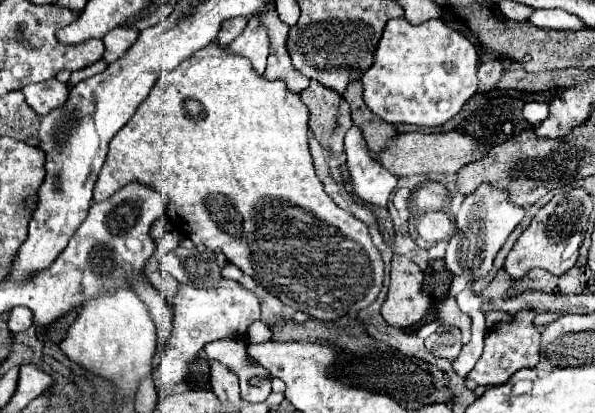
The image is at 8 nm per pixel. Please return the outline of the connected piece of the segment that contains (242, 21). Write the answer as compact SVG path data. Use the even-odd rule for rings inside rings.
M235 17L231 21L223 21L223 29L219 31L219 37L215 39L215 43L219 43L219 47L227 47L237 35L243 33L245 25L247 25L245 17Z

